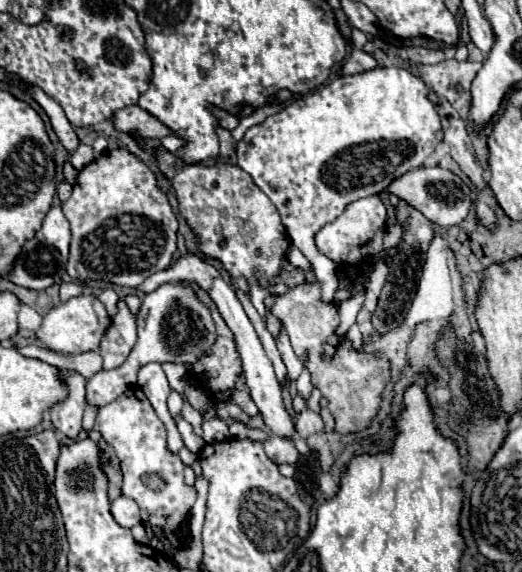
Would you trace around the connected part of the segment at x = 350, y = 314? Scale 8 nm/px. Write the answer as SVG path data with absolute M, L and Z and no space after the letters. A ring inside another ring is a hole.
M364 288L356 294L356 296L352 296L350 300L344 300L342 304L340 304L340 316L342 316L342 326L340 326L340 330L338 330L338 334L346 334L348 332L348 328L354 324L354 320L356 320L356 314L358 314L358 310L362 308L362 302L364 302Z

